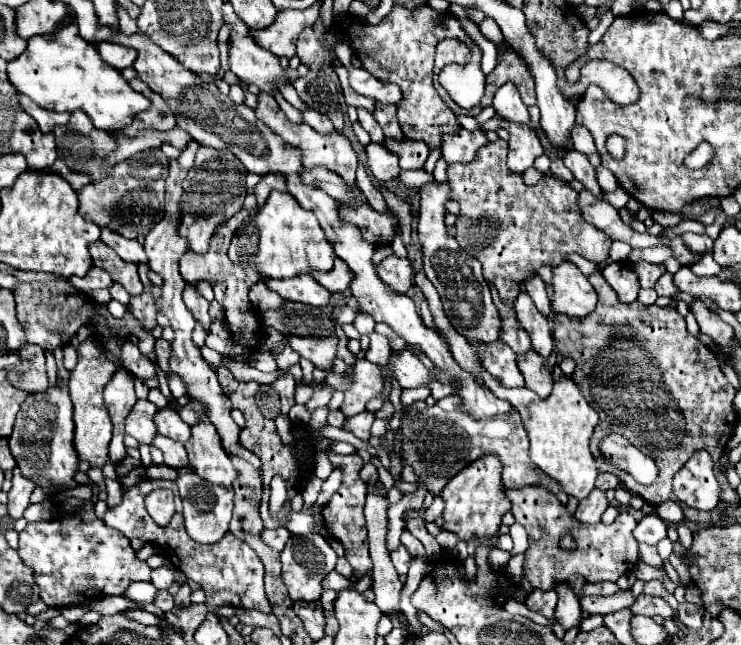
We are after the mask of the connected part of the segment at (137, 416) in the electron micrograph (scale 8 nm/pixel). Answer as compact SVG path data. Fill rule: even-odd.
M138 400L130 414L126 416L124 424L126 424L126 434L134 436L138 442L150 444L152 436L156 434L156 426L152 422L152 416L156 414L156 406L150 400Z

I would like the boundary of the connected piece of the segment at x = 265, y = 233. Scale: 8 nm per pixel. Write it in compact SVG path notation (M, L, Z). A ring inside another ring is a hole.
M274 190L266 204L258 208L254 222L248 222L234 232L228 254L234 262L246 262L258 274L270 278L290 278L306 274L312 268L328 270L334 262L332 242L326 240L316 214L304 210L292 194L280 190Z

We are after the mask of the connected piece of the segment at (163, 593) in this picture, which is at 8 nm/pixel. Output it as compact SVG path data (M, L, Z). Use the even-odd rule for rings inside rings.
M159 590L153 603L164 613L172 611L176 607L173 597L167 590Z

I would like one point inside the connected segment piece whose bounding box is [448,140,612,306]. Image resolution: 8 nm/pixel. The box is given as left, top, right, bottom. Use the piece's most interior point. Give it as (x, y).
(513, 229)

